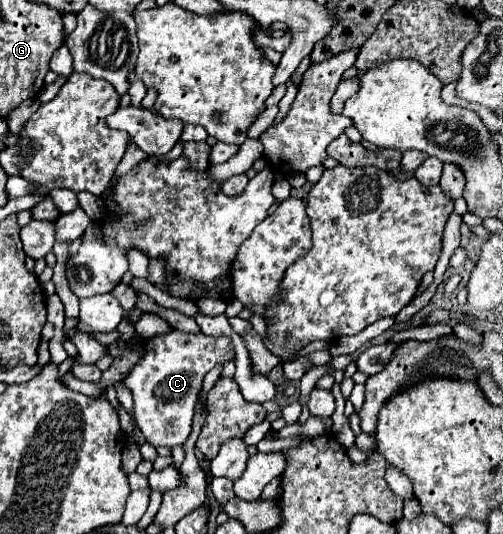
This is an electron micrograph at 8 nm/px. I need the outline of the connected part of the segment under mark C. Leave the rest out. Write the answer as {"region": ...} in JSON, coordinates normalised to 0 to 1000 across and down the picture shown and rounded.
{"region":[[[338,620],[318,624],[282,642],[286,665],[243,710],[262,732],[270,792],[290,826],[306,837],[350,837],[366,830],[382,807],[382,781],[406,702],[429,684],[465,676],[465,650],[457,631],[417,631],[406,624]]]}

